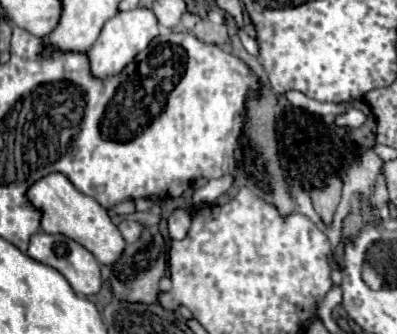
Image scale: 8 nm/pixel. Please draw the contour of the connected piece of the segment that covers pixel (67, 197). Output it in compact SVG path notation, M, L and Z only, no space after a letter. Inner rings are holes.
M48 174L42 180L38 180L30 190L28 190L30 202L42 210L42 230L48 234L64 234L72 238L74 242L82 244L88 252L96 256L96 260L104 266L112 266L116 258L124 252L126 240L122 238L120 230L112 224L108 212L90 196L78 192L72 182L64 174Z

